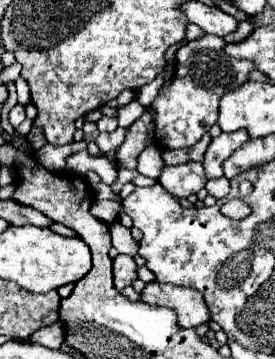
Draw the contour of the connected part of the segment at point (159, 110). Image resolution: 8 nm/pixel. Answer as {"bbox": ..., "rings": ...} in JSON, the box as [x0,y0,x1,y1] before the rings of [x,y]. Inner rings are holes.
{"bbox":[151,34,255,148],"rings":[[[207,34],[207,36],[203,36],[203,40],[195,40],[177,50],[175,78],[159,90],[159,96],[151,104],[151,108],[155,108],[155,140],[159,146],[163,146],[163,148],[193,146],[217,122],[217,108],[219,108],[221,96],[233,88],[239,88],[241,84],[245,84],[249,80],[249,74],[255,70],[255,64],[249,60],[235,60],[235,58],[227,56],[223,48],[225,48],[223,38]]]}

